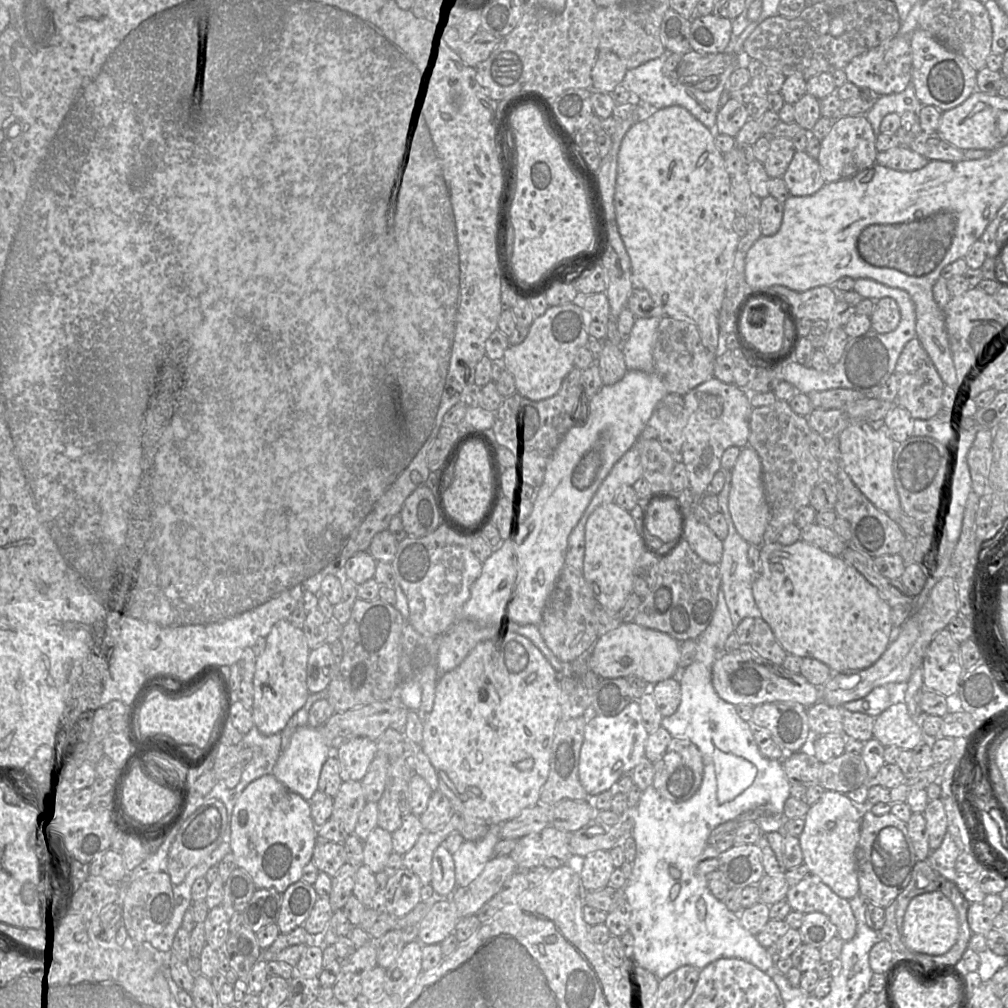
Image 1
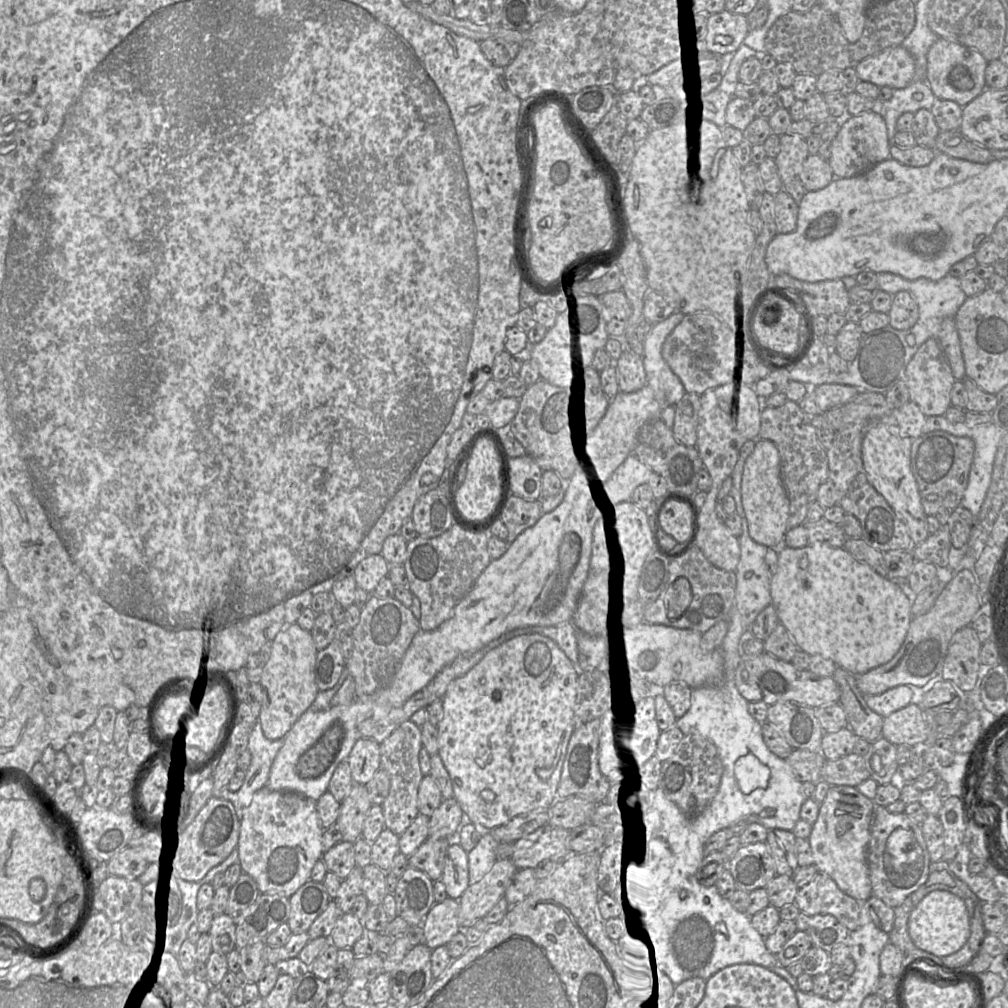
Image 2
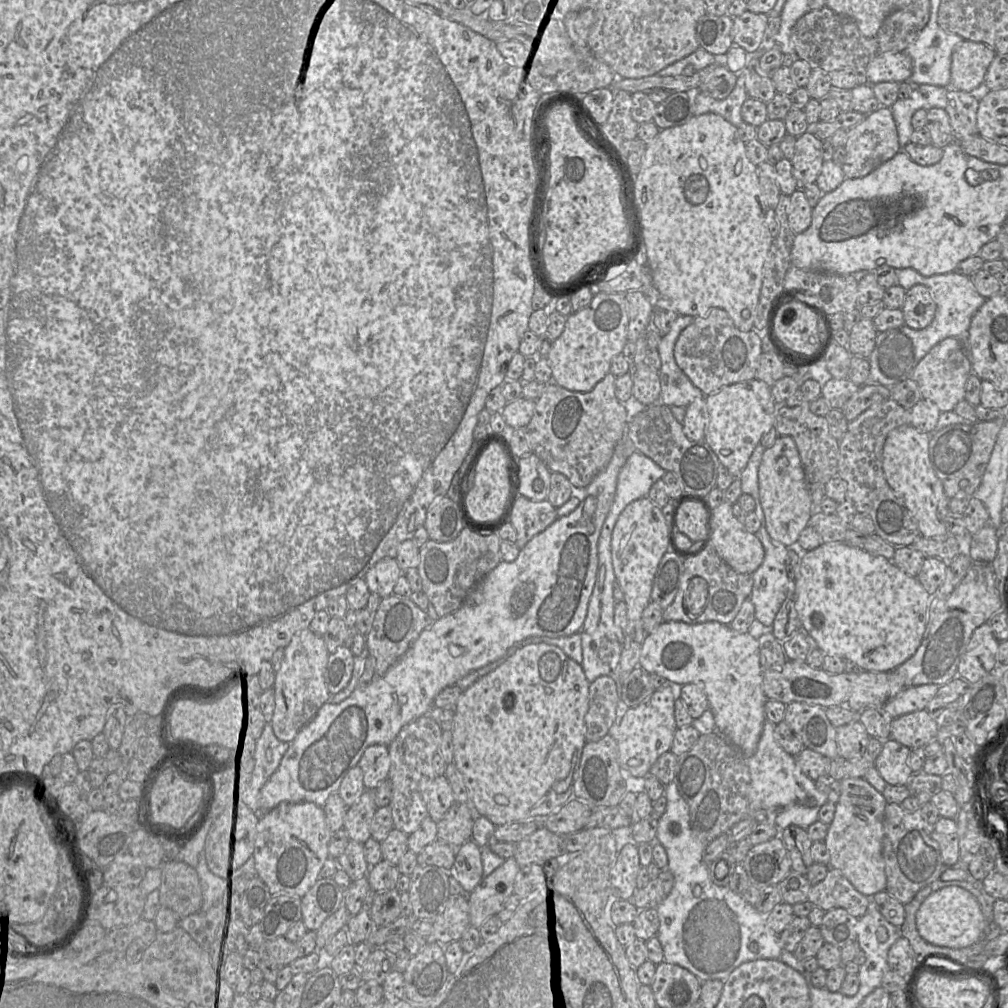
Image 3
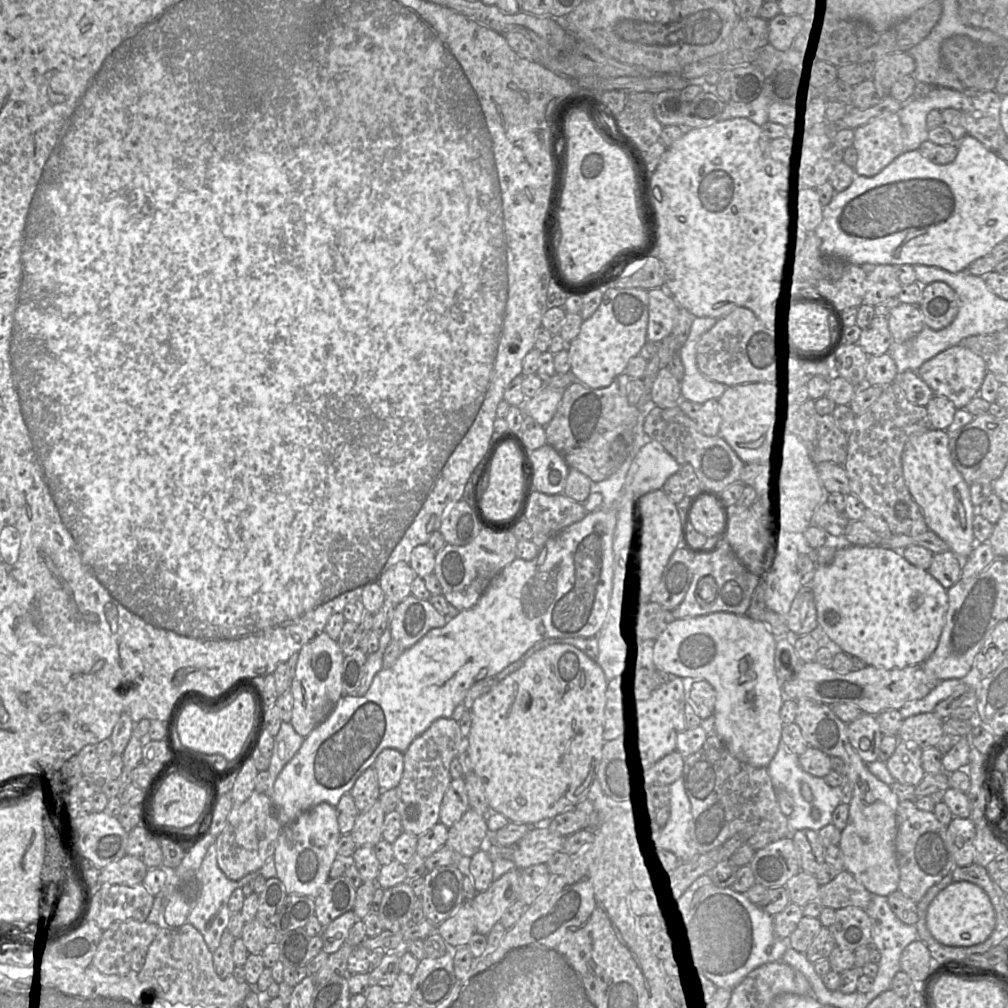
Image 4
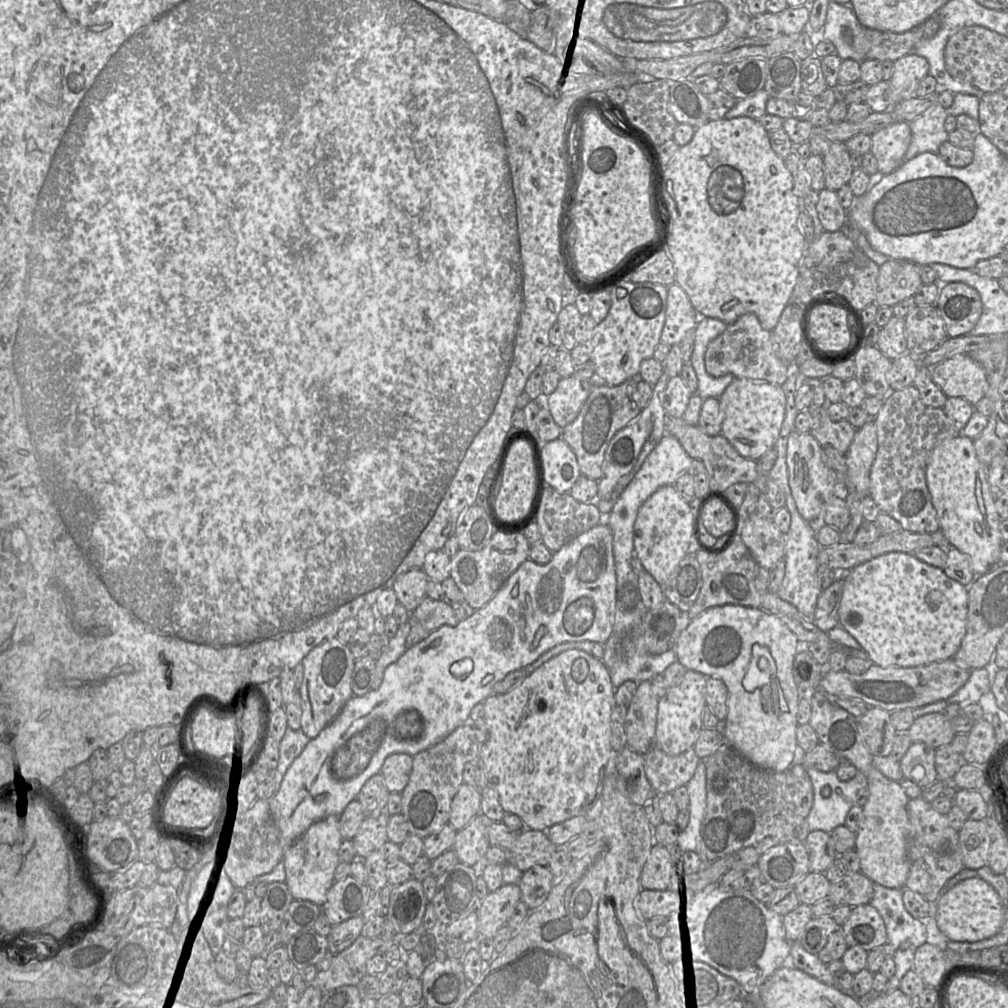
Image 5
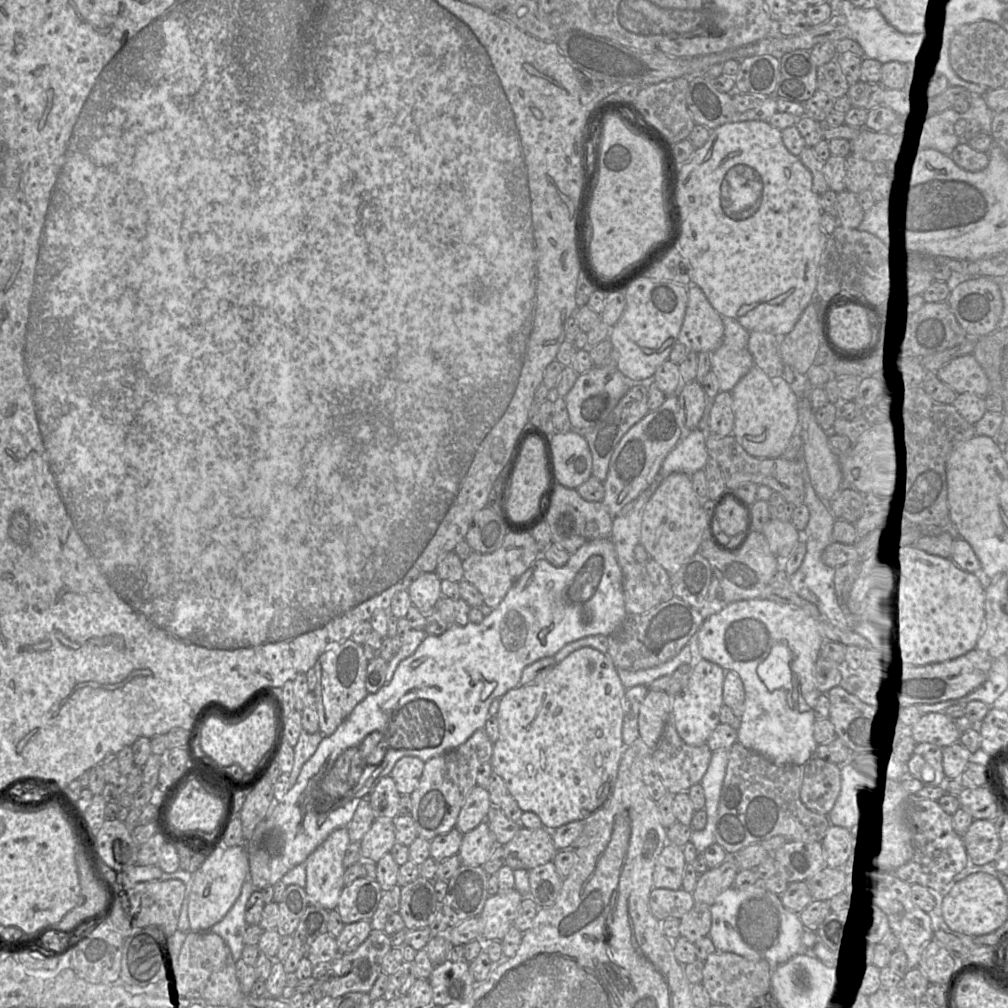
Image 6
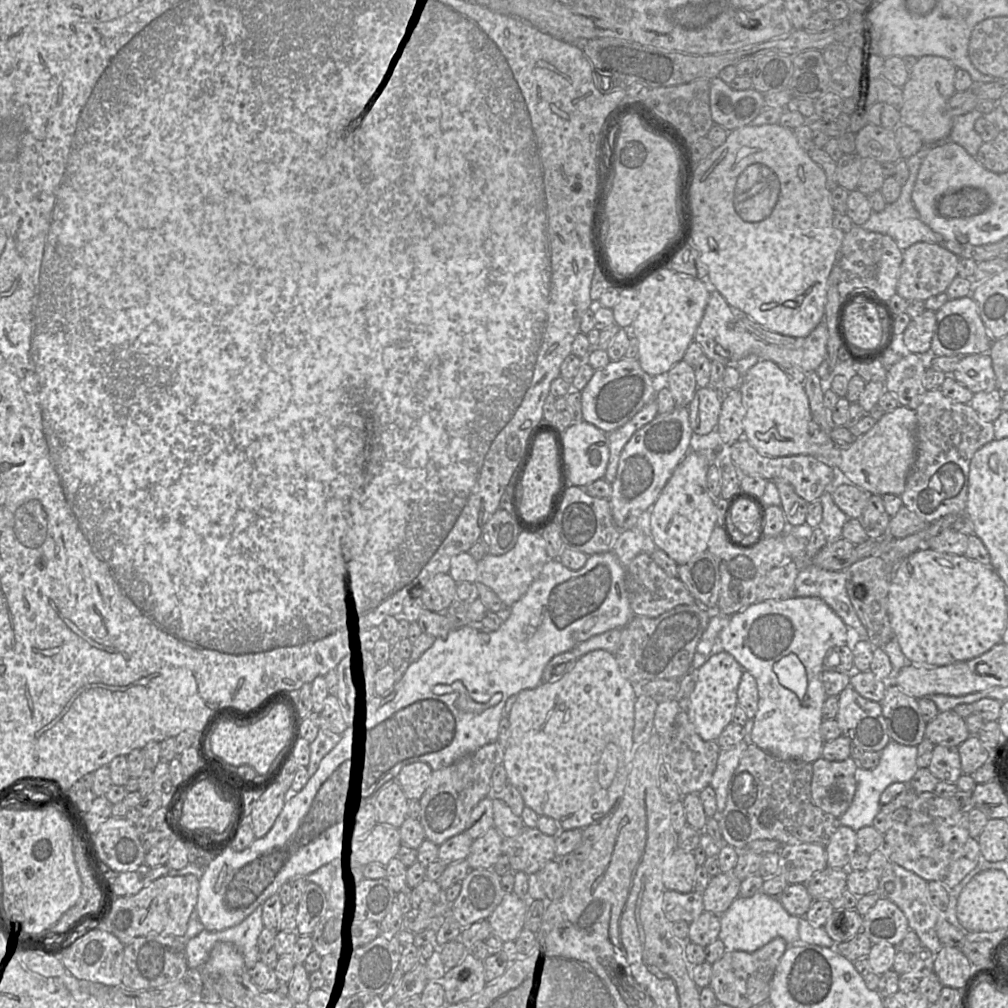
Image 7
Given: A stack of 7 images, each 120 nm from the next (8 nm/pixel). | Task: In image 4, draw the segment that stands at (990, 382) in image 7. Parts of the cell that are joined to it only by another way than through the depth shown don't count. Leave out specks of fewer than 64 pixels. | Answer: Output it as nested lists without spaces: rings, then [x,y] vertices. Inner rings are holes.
[[[959,344],[926,361],[917,372],[935,396],[946,397],[959,410],[965,408],[974,397],[979,395],[988,370],[984,356]]]

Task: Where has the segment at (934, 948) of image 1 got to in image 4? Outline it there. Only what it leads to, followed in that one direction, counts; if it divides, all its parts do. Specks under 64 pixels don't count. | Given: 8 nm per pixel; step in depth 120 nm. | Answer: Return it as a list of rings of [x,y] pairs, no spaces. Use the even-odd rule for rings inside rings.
[[[968,881],[952,882],[930,902],[926,912],[926,927],[939,943],[968,947],[985,941],[995,928],[996,916],[986,892]]]

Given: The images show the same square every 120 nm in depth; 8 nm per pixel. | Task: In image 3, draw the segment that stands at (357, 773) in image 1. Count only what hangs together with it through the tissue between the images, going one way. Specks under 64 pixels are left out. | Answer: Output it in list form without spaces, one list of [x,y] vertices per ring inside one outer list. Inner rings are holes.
[[[375,744],[365,750],[358,766],[363,771],[363,782],[366,789],[373,791],[382,781],[388,779],[390,762],[386,745]]]

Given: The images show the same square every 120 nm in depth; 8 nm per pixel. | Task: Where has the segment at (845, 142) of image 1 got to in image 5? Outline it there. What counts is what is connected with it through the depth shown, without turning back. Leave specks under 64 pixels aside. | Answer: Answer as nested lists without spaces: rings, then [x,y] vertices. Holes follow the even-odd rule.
[[[897,121],[871,134],[870,153],[877,160],[879,175],[893,172],[902,163],[911,143],[910,124]]]

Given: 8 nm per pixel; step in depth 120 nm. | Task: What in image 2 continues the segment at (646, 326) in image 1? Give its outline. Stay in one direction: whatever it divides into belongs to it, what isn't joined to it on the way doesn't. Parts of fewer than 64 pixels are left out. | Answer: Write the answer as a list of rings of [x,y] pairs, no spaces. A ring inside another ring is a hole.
[[[674,312],[666,320],[652,326],[643,341],[643,365],[647,385],[655,392],[661,409],[675,406],[686,394],[678,376],[671,370],[662,356],[662,346],[667,336],[683,320],[684,314]]]

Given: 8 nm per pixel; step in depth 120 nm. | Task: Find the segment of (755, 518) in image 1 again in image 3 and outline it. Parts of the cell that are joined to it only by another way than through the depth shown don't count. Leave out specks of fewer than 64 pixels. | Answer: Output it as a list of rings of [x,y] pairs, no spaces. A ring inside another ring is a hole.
[[[790,436],[778,437],[762,456],[758,470],[759,498],[764,512],[763,525],[773,540],[785,546],[795,543],[800,533],[809,526],[812,516],[812,500],[806,483],[805,472],[795,441]]]

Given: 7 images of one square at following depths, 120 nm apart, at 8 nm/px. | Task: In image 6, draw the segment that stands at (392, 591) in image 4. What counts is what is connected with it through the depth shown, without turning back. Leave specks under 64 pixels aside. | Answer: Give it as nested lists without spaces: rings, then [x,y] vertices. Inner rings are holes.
[[[434,572],[421,574],[412,581],[407,592],[413,606],[421,613],[429,614],[442,597],[441,579]]]

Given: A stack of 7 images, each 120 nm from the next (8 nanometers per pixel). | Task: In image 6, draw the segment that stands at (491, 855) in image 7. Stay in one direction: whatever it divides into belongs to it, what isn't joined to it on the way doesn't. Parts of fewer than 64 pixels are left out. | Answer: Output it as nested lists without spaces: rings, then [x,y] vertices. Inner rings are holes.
[[[486,822],[463,834],[458,856],[462,864],[483,866],[499,844]]]

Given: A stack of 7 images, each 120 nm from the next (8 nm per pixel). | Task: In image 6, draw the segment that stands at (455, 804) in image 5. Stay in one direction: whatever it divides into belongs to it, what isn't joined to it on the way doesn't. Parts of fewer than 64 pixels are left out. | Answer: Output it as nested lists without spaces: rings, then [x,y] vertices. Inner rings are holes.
[[[475,786],[467,796],[457,818],[456,828],[465,834],[485,822],[492,803],[486,789]]]

